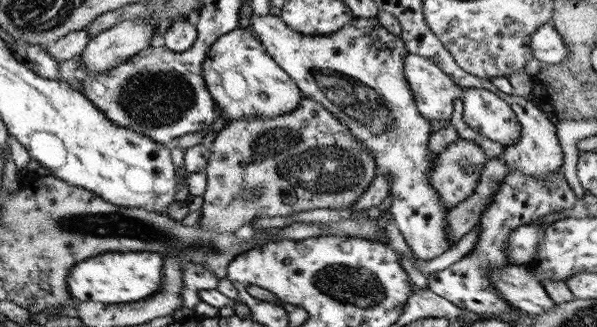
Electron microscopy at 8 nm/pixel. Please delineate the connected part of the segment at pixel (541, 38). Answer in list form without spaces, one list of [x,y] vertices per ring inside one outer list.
[[[549,22],[537,27],[537,31],[531,35],[528,45],[531,48],[532,57],[543,65],[561,63],[568,56],[564,40],[564,35],[555,31]]]

